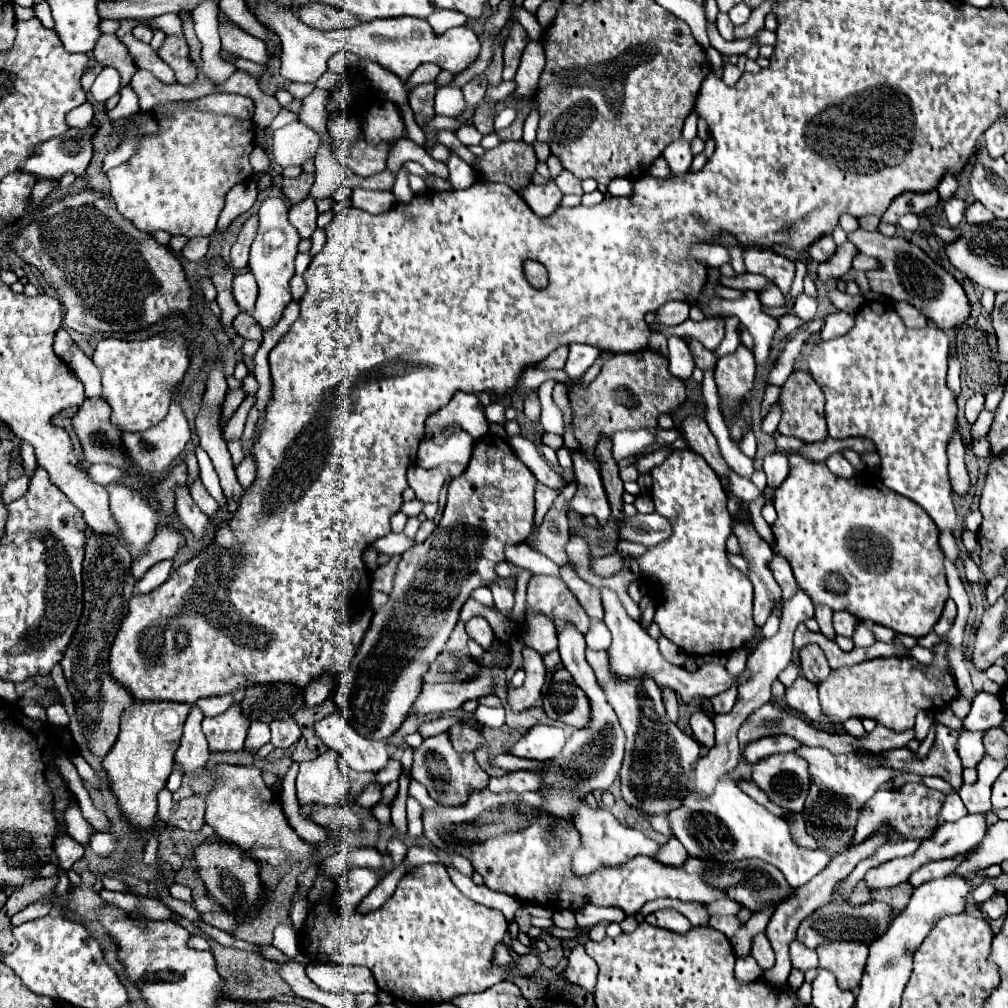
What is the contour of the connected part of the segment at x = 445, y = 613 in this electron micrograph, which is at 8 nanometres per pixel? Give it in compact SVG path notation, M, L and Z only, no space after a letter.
M488 433L476 441L466 471L448 485L448 503L438 527L424 543L414 545L414 549L402 553L388 601L374 609L370 627L364 633L350 671L338 677L334 697L336 707L344 715L346 723L352 725L362 737L384 741L400 729L422 689L422 675L426 673L428 665L444 651L444 645L458 623L458 611L472 589L490 585L496 579L494 565L504 561L504 547L522 543L532 533L536 483L536 477L530 473L530 469L526 469L526 465L522 465L522 461L518 461L518 457L514 457L510 445L506 445L504 439Z

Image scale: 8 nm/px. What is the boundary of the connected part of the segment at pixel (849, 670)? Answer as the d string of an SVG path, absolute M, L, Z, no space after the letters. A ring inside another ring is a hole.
M940 637L940 643L932 647L934 661L930 665L922 665L912 657L880 657L832 671L830 677L818 685L824 715L838 723L844 723L850 717L868 717L898 733L912 729L918 711L940 711L958 697L954 669L946 659L948 647L948 637Z

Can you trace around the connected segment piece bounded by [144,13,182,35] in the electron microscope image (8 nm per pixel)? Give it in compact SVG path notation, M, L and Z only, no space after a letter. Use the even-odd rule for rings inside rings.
M166 13L162 17L156 17L156 23L150 23L150 19L144 21L144 23L148 23L150 27L162 29L166 35L182 35L182 25L178 23L178 15L176 13Z

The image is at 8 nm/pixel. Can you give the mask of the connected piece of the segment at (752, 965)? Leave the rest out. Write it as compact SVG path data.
M746 957L746 959L738 959L736 961L736 969L734 969L734 977L738 977L738 981L746 983L748 981L756 981L762 975L762 969L758 967L754 957Z

